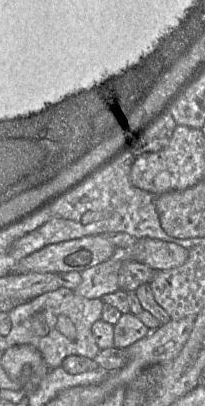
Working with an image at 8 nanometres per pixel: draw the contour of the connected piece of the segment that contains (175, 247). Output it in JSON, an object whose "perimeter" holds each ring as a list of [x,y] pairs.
{"perimeter":[[[140,238],[129,251],[129,258],[143,263],[155,271],[168,270],[183,265],[189,250],[176,243],[152,238]]]}

